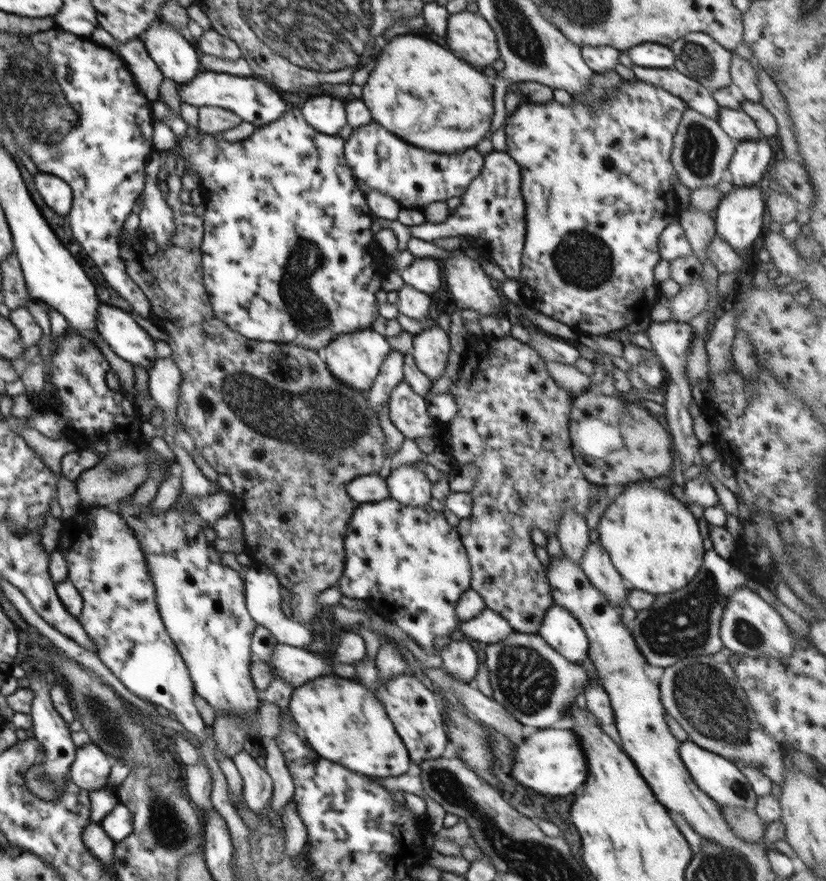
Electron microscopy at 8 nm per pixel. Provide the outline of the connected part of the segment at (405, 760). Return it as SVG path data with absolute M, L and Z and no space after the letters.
M338 676L314 678L292 692L289 710L312 748L330 762L378 779L413 771L406 746L384 712L384 706L362 684Z

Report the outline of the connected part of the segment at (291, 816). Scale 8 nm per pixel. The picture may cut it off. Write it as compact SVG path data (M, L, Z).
M292 799L281 812L281 824L285 829L286 852L297 857L306 846L307 828L299 815L297 801Z

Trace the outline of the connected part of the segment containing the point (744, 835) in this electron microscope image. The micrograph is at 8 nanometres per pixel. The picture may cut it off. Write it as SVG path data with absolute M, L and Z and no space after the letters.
M721 807L723 817L733 833L746 843L759 843L766 827L755 809Z

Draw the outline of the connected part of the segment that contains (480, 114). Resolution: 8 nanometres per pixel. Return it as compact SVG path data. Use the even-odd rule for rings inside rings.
M414 35L396 36L384 46L376 62L378 64L364 84L360 98L366 102L373 122L418 148L444 154L457 154L467 148L476 148L479 142L487 138L494 116L494 83L482 71L458 60L442 46Z

